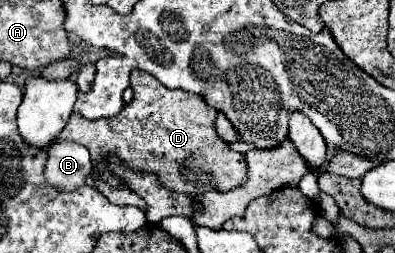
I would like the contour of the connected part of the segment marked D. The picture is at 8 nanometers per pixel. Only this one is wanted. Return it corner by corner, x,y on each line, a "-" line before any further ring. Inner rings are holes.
139,69
131,71
131,89
133,101
127,103
119,115
87,121
85,117
79,117
79,113
73,113
65,129
57,137
57,141
67,139
81,143
83,147
89,149
93,165
97,167
99,181
117,189
127,187
125,181
121,181
111,173
109,157
117,157
119,165
123,165
125,169
141,173
149,171
157,175
157,179
165,185
165,189
179,191
185,195
199,195
209,189
231,191
243,185
243,181
247,181
245,155
233,151
229,143
215,133
217,109
211,109
211,105
207,105
203,97
187,91
167,89
155,77
-
181,163
183,167
191,167
193,171
211,175
211,183
203,185
187,181
181,175

